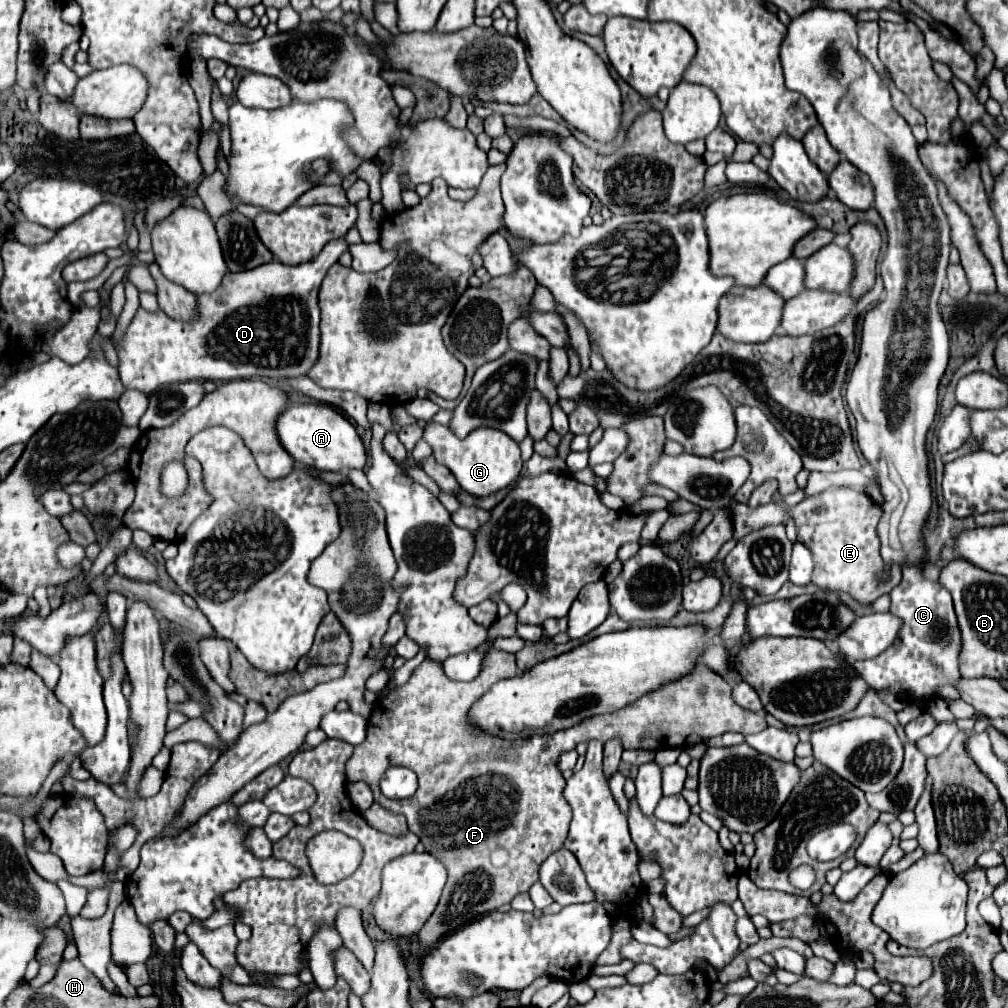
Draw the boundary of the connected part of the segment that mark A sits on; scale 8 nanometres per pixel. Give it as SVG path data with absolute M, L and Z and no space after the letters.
M290 404L276 422L278 436L288 454L318 472L340 472L344 468L366 468L366 448L356 428L328 404Z

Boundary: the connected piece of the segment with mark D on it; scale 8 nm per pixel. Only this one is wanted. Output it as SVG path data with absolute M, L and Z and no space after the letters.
M344 238L330 240L322 252L304 264L286 266L278 260L262 264L246 272L228 272L220 286L206 294L196 296L198 300L198 318L194 320L176 320L166 316L162 310L148 312L138 308L134 314L124 340L116 346L120 356L120 380L126 388L134 388L150 396L162 384L186 382L186 380L218 380L228 382L236 378L294 378L306 376L308 370L318 360L320 346L320 308L318 308L318 290L328 268L338 262L340 256L348 250Z

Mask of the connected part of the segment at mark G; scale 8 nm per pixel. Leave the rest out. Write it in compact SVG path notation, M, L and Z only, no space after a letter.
M426 422L422 438L432 446L434 458L440 464L444 464L456 476L462 490L466 490L472 496L488 496L506 488L516 480L516 476L522 470L518 444L510 440L510 436L506 436L504 432L498 432L496 428L476 428L474 432L470 432L470 436L458 438L450 430L450 426Z

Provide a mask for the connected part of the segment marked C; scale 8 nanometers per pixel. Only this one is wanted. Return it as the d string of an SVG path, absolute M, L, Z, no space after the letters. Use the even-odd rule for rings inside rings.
M906 566L902 574L902 582L888 594L892 602L890 610L902 620L898 640L876 658L856 660L854 668L874 690L900 682L904 696L908 694L914 700L930 700L940 684L956 684L962 678L958 670L960 628L952 598L942 584L926 580L924 572L912 566ZM934 664L940 668L934 668Z

